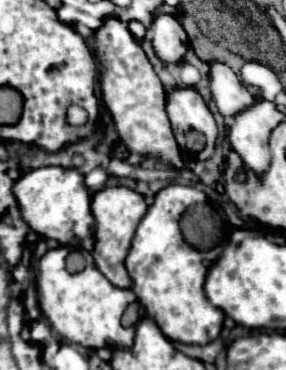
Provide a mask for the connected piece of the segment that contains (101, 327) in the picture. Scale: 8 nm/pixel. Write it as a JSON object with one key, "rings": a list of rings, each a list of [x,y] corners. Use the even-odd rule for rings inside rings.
{"rings":[[[68,247],[50,249],[42,261],[36,277],[38,283],[38,301],[40,309],[50,321],[52,329],[62,335],[66,341],[90,347],[90,349],[130,349],[134,343],[134,327],[124,327],[120,323],[126,307],[136,301],[130,289],[120,289],[112,285],[90,261],[84,271],[70,275],[64,267],[64,259],[68,255]]]}

